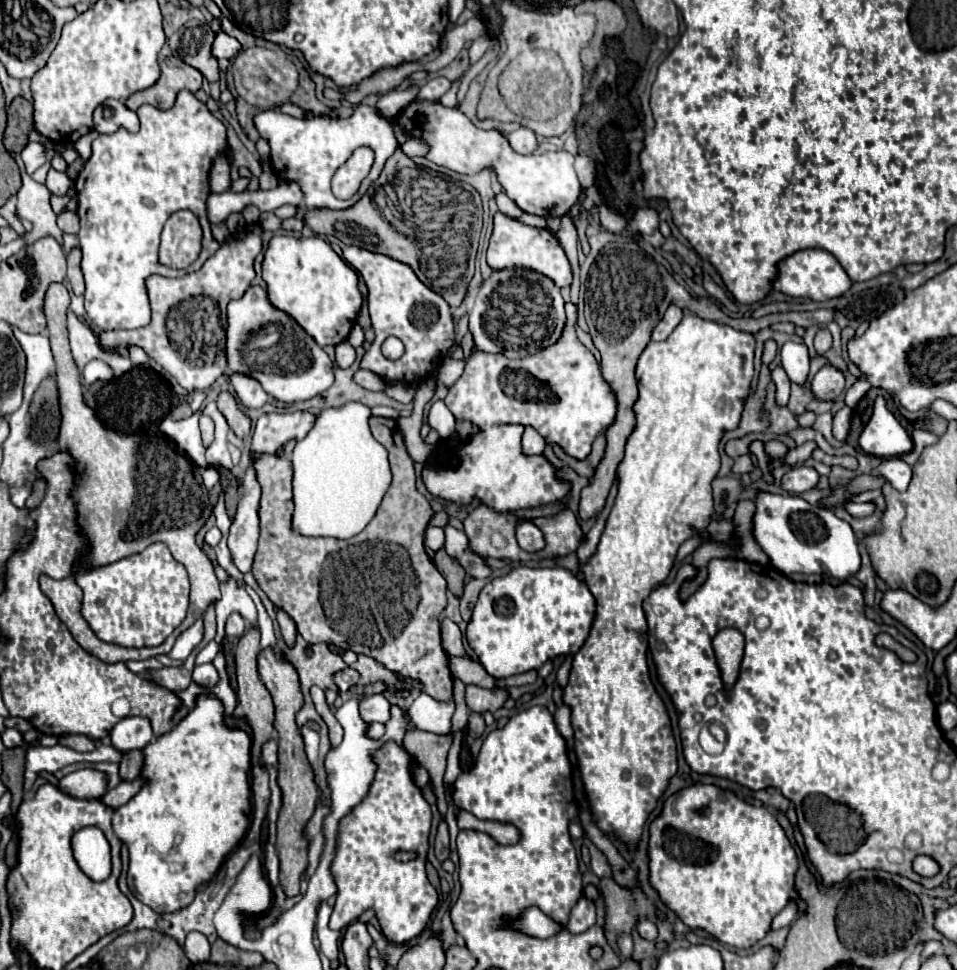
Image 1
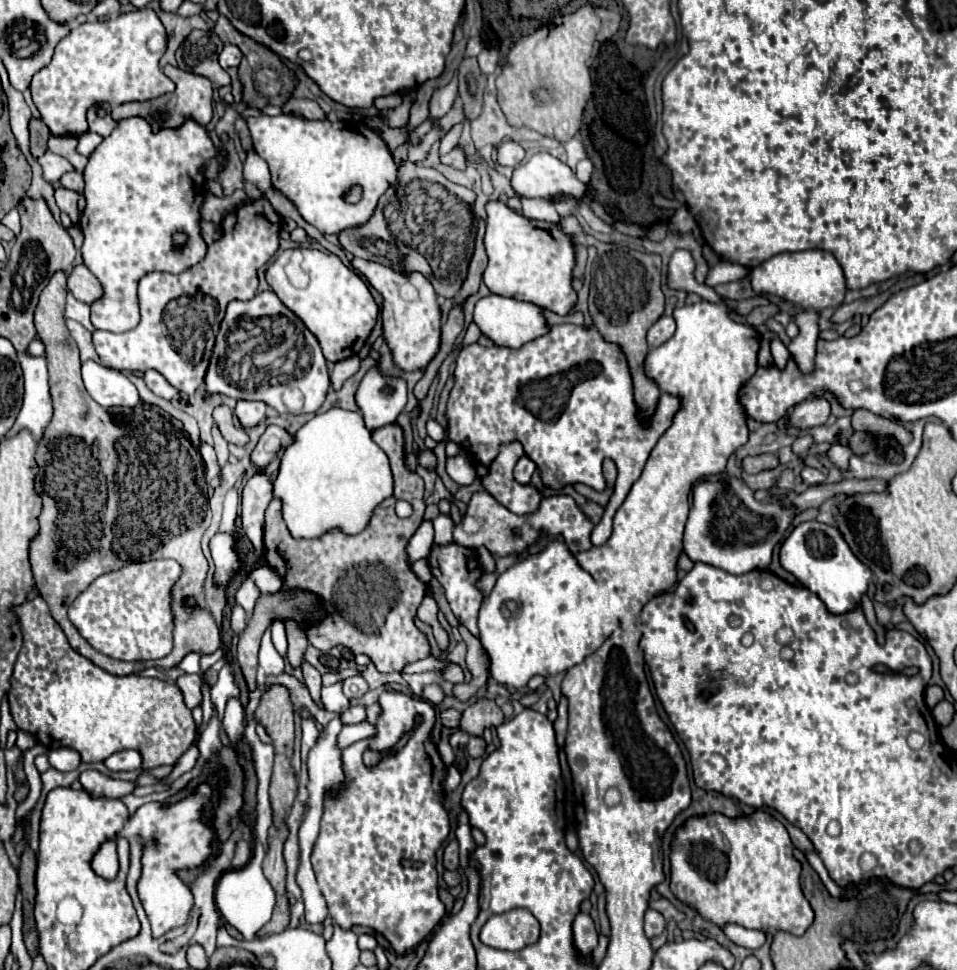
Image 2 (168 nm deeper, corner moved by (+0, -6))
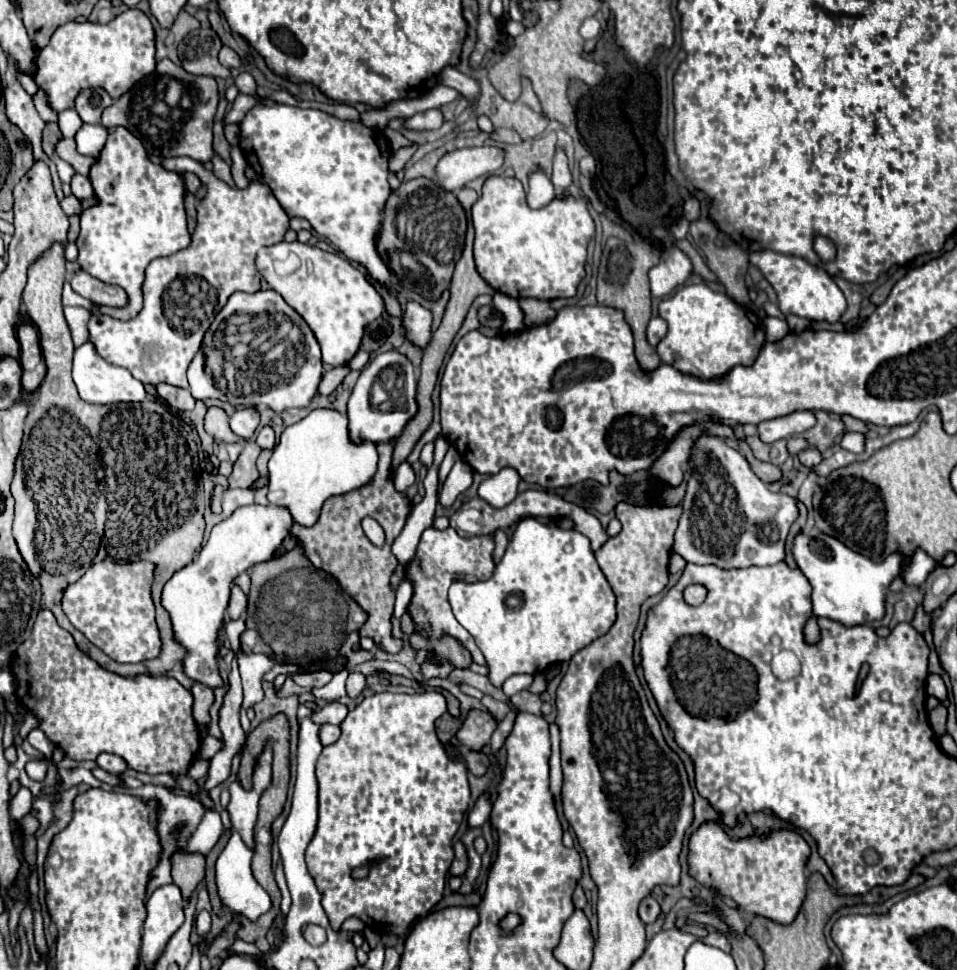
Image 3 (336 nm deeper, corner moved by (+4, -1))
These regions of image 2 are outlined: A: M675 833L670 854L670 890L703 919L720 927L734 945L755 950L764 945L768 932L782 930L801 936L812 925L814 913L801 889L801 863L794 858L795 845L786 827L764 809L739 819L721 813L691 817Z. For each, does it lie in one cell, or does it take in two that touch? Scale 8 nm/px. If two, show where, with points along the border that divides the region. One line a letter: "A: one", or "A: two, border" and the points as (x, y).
A: two, border (721, 928), (726, 923), (733, 922), (747, 928), (760, 929), (766, 933)

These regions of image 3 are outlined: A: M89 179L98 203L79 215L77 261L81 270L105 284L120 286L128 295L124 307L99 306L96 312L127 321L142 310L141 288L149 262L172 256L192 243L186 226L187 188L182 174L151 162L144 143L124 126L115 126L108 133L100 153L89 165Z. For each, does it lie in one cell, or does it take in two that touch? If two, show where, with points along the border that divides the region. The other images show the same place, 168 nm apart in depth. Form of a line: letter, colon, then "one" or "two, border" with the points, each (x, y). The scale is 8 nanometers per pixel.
A: one

